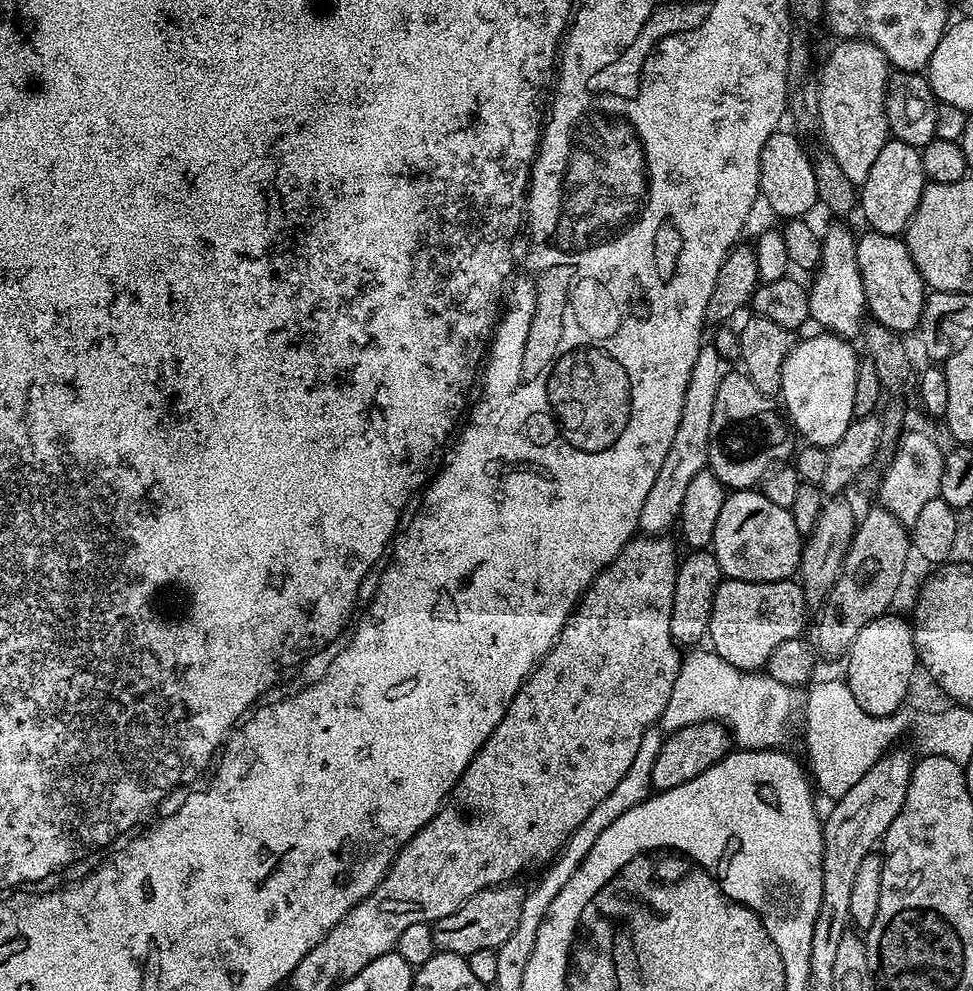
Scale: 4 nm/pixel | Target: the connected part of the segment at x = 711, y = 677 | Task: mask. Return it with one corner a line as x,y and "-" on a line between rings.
707,647
689,652
692,653
681,659
674,690
670,690
670,702
666,702
666,710
660,716
665,733
716,720
732,733
733,741
741,749
772,750
783,745
780,743
784,740
784,727
792,716
793,689
774,682
774,678
761,671
738,670
738,666
730,666
730,662

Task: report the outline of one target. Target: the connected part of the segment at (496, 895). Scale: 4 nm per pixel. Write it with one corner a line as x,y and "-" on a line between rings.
509,882
498,884
478,894
474,894
454,914
446,914
446,918
438,918
432,924
434,946
438,952
449,952
467,958
474,950
498,949
510,934
514,934
518,926
518,918
522,918
522,902
525,889
519,888
519,883

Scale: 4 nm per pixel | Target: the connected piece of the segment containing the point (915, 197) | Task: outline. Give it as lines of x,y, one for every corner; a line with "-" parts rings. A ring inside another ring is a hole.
889,138
882,150
878,150
878,158
875,159
874,166
870,166
866,182
858,188
858,208
860,212
864,211
864,216
868,219
867,227
873,232
899,237
907,228
922,198
925,185
920,149

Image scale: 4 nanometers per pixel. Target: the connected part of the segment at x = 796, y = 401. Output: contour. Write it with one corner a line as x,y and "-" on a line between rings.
823,330
817,336
797,339
782,366
779,399
791,427
800,431
801,441
819,448
833,448
854,419
855,372
858,355
849,341

